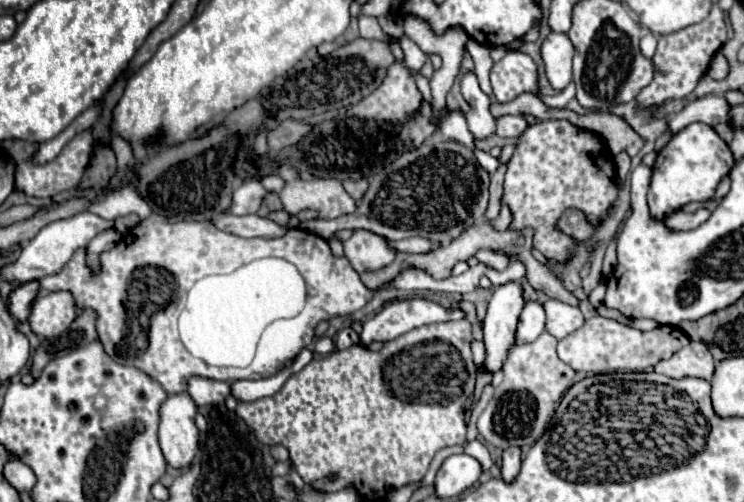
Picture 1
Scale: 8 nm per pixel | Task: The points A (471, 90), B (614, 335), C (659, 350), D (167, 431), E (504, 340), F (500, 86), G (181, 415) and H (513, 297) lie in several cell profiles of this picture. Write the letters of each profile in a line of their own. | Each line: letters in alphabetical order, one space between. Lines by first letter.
A
B C
D G
E H
F

